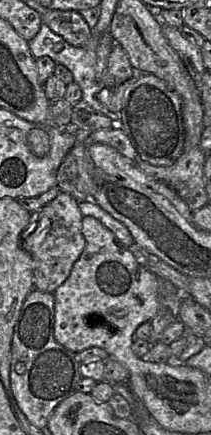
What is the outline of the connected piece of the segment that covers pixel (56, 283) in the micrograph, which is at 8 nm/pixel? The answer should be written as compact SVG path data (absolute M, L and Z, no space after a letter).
M62 191L43 208L30 213L30 223L21 234L21 246L34 262L34 289L54 293L69 277L74 263L85 248L85 239L81 231L83 215L79 209L79 202Z

